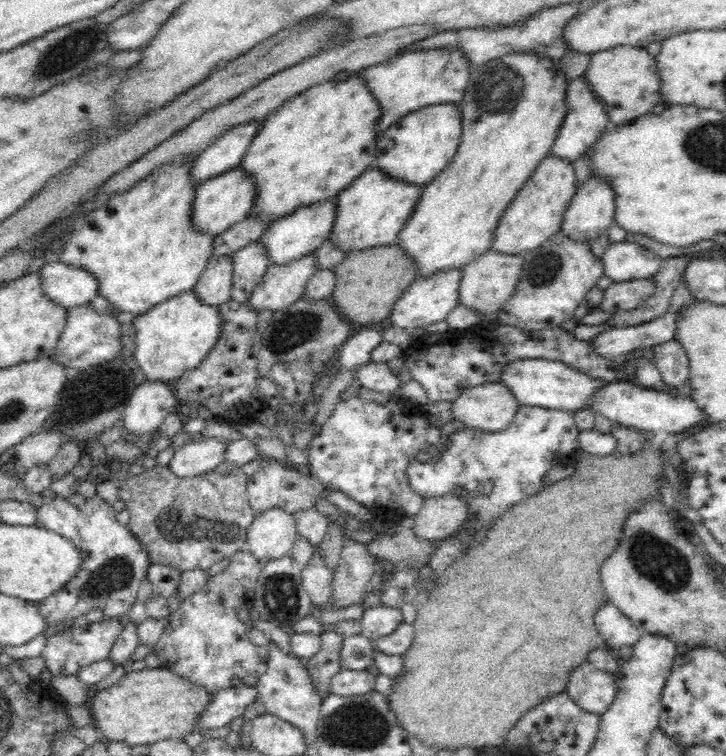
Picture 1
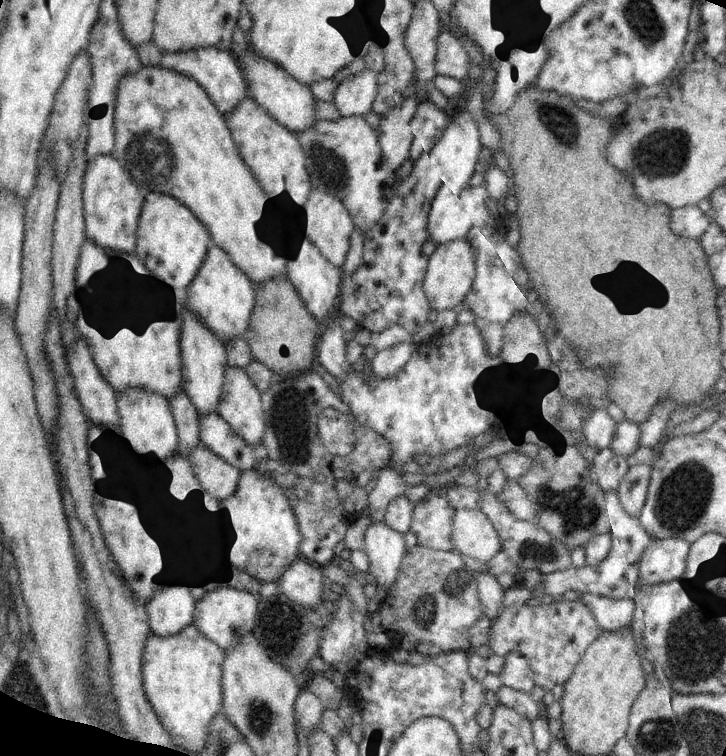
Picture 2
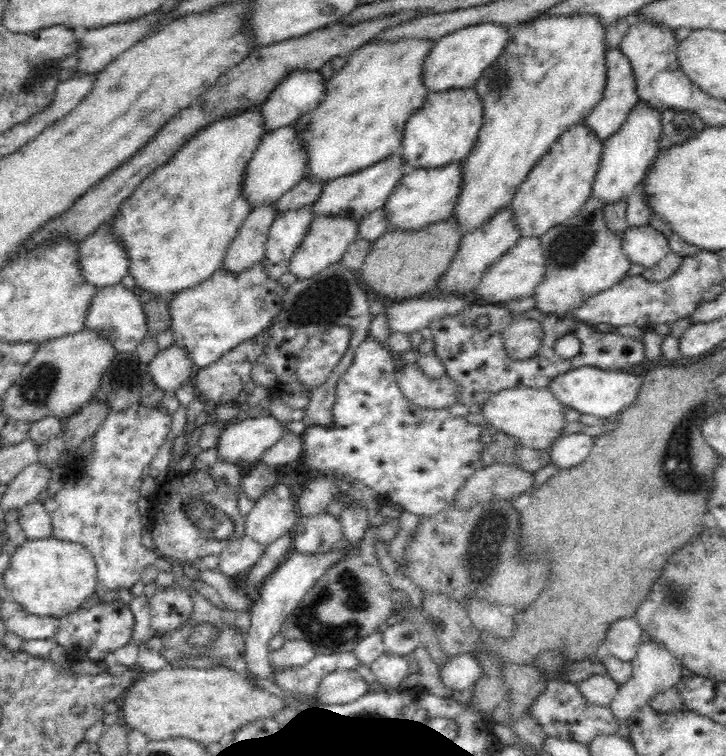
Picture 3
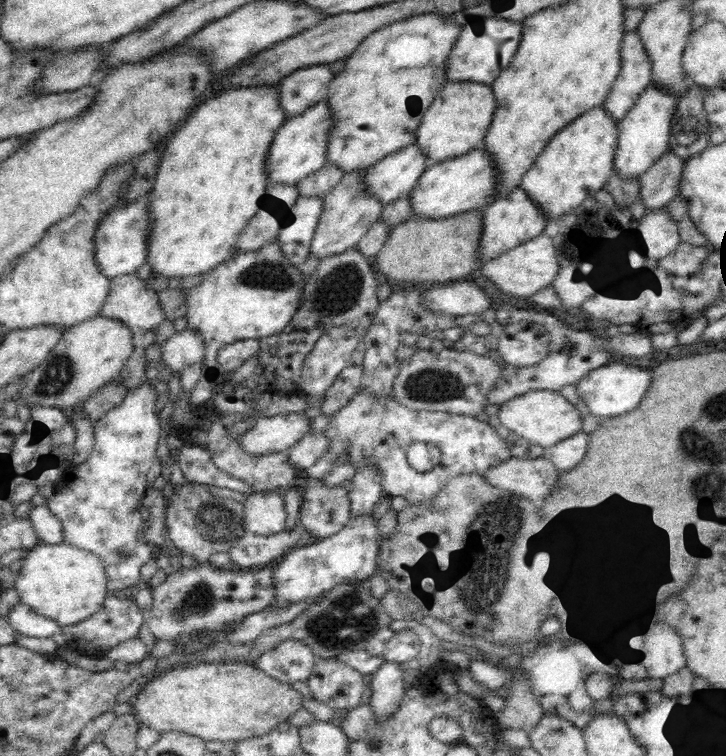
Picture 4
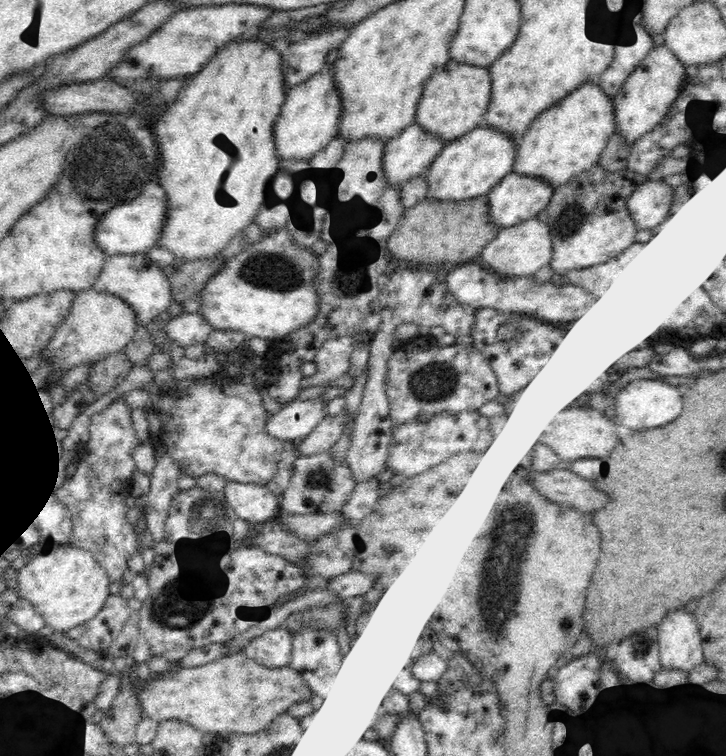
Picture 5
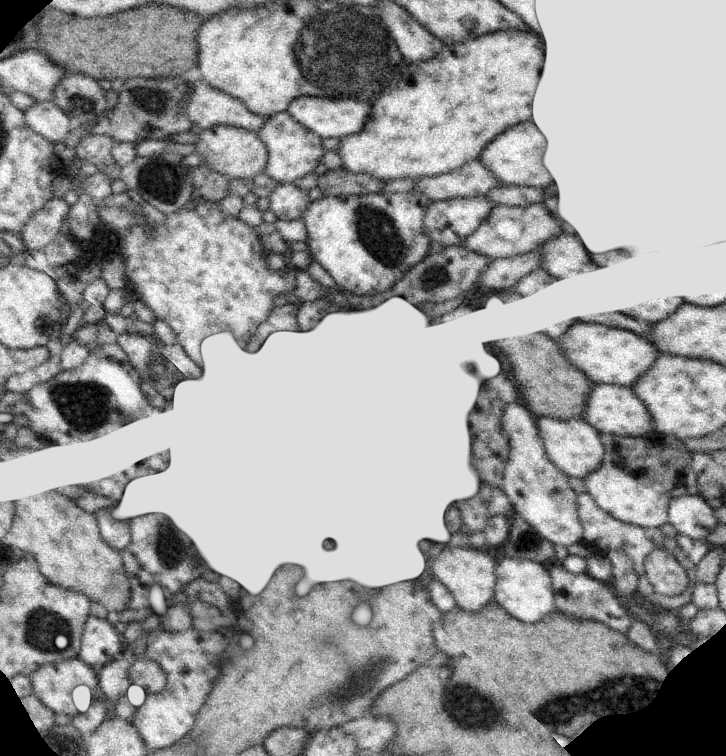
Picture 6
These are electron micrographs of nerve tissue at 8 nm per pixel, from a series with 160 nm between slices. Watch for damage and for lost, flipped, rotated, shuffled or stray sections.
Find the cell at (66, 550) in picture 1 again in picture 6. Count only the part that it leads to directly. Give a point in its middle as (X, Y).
(17, 310)

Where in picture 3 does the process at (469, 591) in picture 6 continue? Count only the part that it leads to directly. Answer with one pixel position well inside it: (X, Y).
(533, 416)

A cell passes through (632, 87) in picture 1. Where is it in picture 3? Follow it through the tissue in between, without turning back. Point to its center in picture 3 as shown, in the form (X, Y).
(660, 83)

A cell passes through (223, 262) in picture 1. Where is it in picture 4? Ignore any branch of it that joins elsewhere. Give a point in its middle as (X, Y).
(261, 231)

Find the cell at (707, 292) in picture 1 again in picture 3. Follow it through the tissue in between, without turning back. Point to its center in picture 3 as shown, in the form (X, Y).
(632, 301)

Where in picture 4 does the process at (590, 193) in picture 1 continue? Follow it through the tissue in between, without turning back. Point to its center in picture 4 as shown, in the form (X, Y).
(644, 134)

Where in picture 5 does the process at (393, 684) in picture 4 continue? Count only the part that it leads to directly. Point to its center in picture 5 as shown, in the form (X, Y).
(409, 742)

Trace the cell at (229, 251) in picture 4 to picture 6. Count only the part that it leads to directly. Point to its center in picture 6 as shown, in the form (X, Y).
(434, 116)

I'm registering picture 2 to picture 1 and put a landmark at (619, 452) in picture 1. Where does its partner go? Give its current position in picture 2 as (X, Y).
(520, 153)

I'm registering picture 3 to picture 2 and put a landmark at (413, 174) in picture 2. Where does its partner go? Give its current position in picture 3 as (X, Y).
(582, 336)

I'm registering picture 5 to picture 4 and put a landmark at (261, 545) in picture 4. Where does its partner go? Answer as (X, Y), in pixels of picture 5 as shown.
(247, 534)

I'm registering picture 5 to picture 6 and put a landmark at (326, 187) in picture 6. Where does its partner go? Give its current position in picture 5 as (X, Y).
(214, 276)

